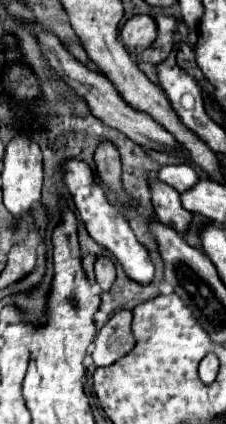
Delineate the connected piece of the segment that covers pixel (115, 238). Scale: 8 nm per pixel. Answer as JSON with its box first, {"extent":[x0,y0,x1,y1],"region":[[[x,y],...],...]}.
{"extent":[64,160,154,284],"region":[[[68,160],[64,164],[64,170],[66,170],[66,176],[64,176],[66,186],[68,186],[68,190],[74,198],[74,204],[76,204],[76,210],[80,212],[80,218],[86,224],[88,234],[122,264],[124,272],[132,280],[136,280],[140,284],[148,284],[154,278],[154,264],[150,262],[148,250],[136,240],[132,228],[128,226],[126,218],[118,212],[118,208],[108,202],[108,198],[106,198],[104,190],[100,188],[100,184],[94,182],[94,174],[92,174],[90,166],[82,160]]]}

